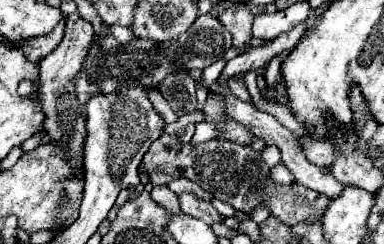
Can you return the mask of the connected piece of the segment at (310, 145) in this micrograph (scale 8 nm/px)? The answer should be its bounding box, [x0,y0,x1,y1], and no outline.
[301,138,337,168]

